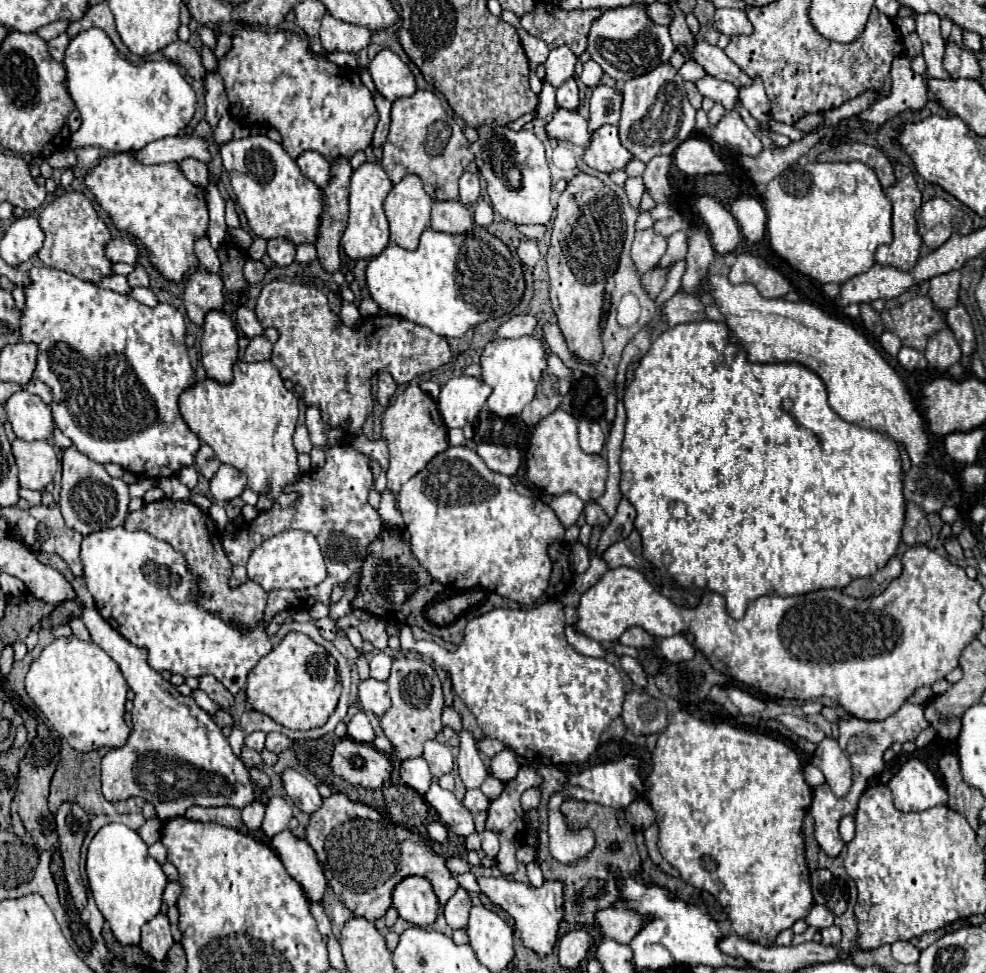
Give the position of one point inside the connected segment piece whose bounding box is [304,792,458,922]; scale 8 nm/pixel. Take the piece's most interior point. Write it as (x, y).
(358, 873)

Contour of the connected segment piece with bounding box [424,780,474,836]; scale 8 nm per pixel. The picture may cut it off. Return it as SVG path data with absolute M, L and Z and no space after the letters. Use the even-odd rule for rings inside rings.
M434 780L430 790L424 794L424 800L440 814L440 820L450 826L458 836L468 836L474 832L472 814L456 800L456 796L444 788L438 786Z

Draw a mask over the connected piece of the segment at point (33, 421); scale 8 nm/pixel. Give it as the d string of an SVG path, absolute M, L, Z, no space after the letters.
M26 390L16 392L6 402L8 422L18 438L34 442L34 440L50 440L56 428L52 410L40 396L28 394Z

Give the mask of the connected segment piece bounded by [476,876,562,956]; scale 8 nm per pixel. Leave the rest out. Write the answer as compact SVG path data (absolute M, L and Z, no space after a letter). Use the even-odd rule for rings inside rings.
M476 878L480 890L502 910L506 910L514 918L514 928L520 932L522 942L526 948L534 950L538 956L546 956L552 952L556 934L558 934L558 924L562 920L562 884L560 882L544 882L542 888L532 888L516 880L508 878Z

